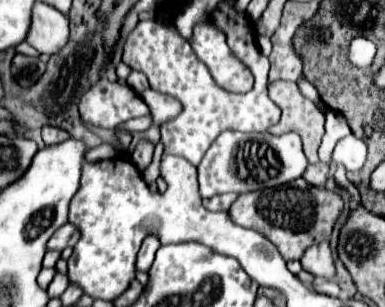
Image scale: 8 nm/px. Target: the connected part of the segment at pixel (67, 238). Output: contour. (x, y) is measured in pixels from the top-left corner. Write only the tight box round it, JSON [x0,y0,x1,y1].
[46,223,78,251]

